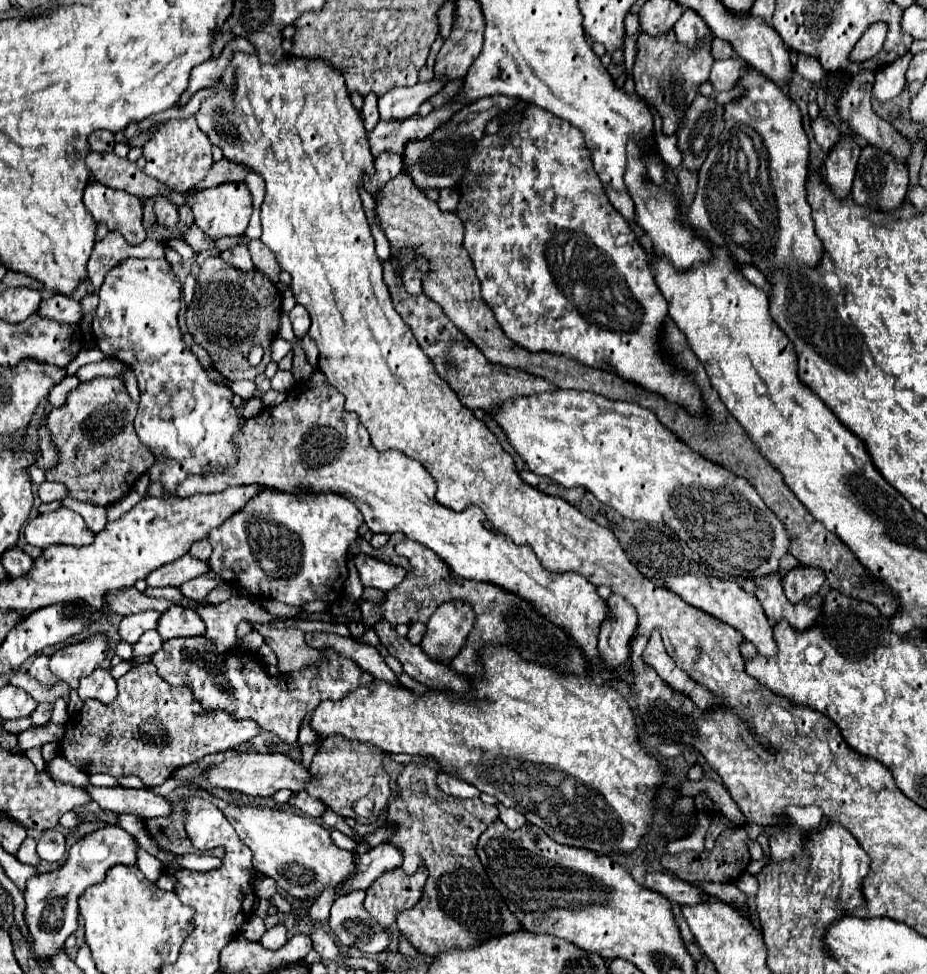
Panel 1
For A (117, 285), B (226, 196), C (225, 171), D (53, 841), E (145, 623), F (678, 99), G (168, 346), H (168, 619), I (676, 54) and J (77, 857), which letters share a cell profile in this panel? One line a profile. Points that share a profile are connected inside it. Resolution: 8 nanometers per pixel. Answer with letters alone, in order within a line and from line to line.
A G
B
C
D
E
F I
H
J

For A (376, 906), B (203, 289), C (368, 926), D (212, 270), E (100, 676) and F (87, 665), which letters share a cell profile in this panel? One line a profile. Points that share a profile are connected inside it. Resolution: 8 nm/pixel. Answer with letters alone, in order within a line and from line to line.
A
B D
C
E
F

